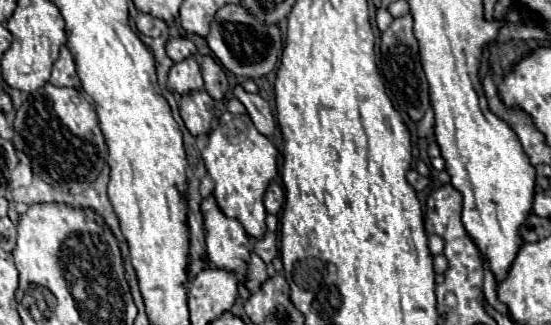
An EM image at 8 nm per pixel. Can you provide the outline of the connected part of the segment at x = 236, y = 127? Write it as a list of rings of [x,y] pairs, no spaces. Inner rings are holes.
[[[228,111],[218,119],[216,129],[210,133],[210,143],[202,151],[206,169],[216,183],[214,197],[220,209],[224,215],[238,219],[244,225],[246,233],[256,239],[266,233],[266,209],[262,197],[268,183],[278,175],[277,155],[278,151],[272,141],[254,127],[248,115],[240,117]]]

